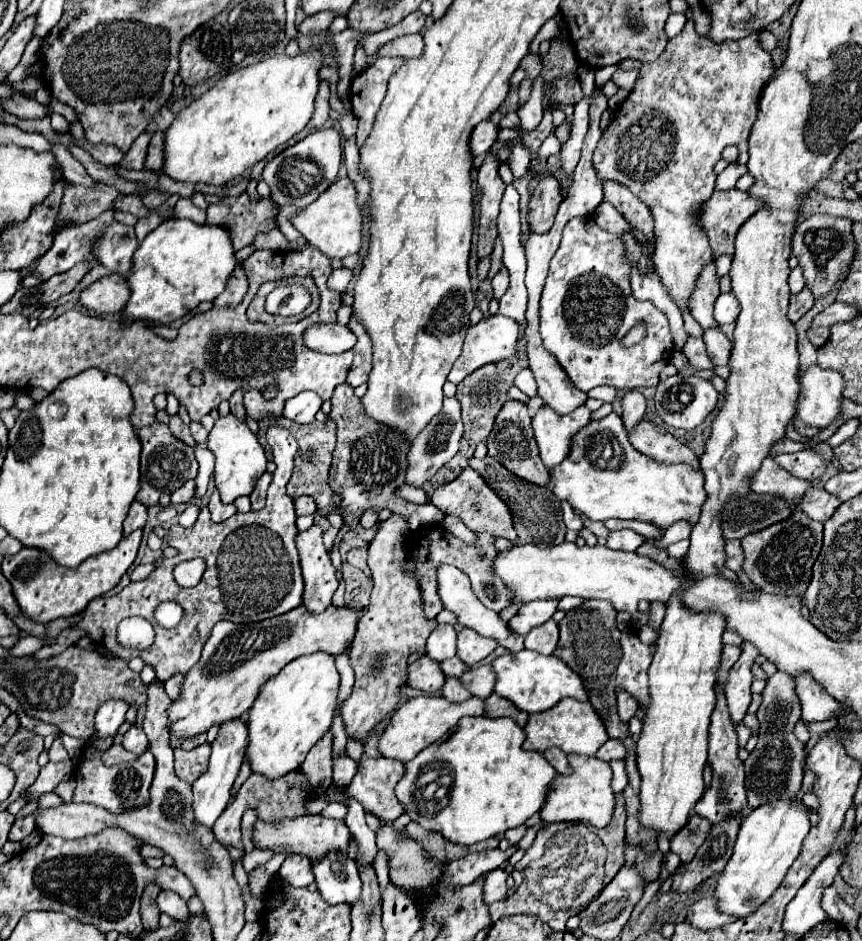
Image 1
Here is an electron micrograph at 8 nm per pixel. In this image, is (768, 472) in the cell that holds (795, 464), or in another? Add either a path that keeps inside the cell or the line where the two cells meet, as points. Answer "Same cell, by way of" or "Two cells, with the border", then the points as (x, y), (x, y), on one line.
Two cells, with the border (774, 458), (775, 463), (779, 465), (779, 467), (782, 467), (785, 471), (791, 473), (791, 475), (794, 475), (799, 479), (804, 479), (812, 482)

